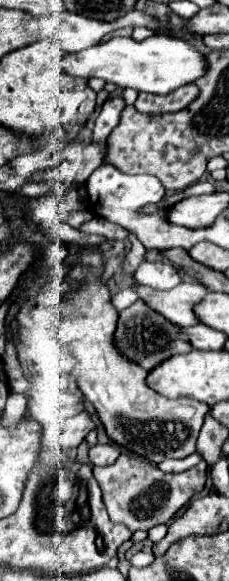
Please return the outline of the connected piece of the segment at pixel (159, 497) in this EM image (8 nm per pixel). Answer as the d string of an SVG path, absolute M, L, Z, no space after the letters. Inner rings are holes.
M123 452L111 466L93 466L95 480L103 490L103 502L107 506L109 518L115 524L127 526L131 532L135 530L149 530L159 524L167 524L197 492L201 492L207 484L207 462L179 472L179 474L165 474L157 468L157 464L133 454Z

